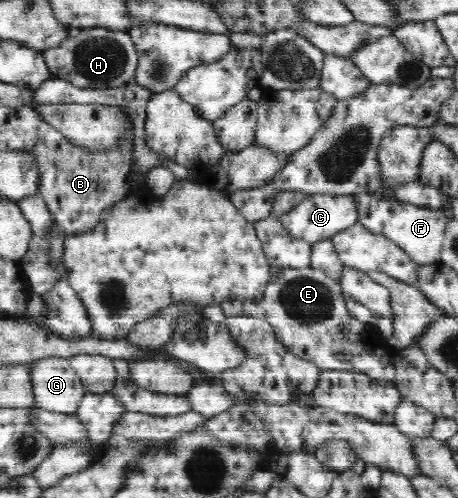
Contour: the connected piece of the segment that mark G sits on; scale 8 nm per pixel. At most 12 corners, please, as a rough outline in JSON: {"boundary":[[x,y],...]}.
{"boundary":[[68,358],[30,363],[34,407],[74,414],[87,391]]}

